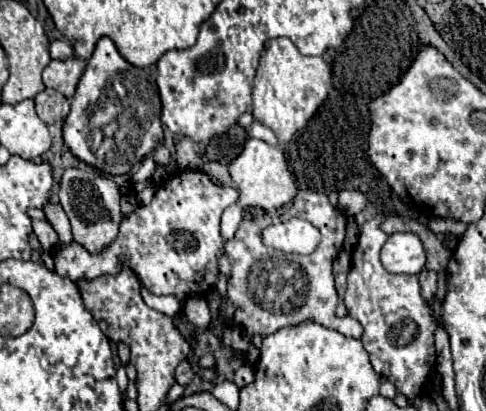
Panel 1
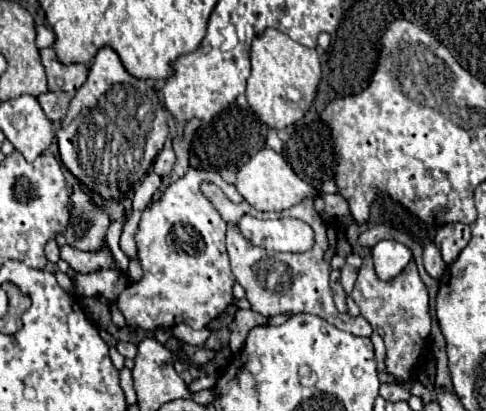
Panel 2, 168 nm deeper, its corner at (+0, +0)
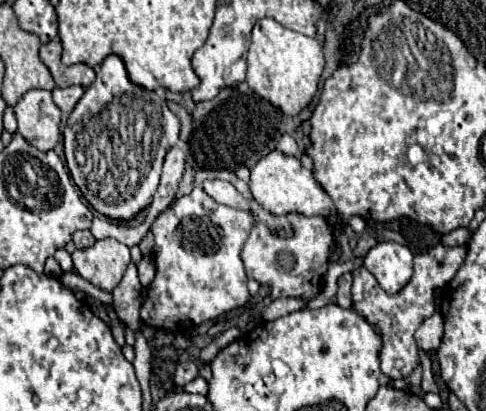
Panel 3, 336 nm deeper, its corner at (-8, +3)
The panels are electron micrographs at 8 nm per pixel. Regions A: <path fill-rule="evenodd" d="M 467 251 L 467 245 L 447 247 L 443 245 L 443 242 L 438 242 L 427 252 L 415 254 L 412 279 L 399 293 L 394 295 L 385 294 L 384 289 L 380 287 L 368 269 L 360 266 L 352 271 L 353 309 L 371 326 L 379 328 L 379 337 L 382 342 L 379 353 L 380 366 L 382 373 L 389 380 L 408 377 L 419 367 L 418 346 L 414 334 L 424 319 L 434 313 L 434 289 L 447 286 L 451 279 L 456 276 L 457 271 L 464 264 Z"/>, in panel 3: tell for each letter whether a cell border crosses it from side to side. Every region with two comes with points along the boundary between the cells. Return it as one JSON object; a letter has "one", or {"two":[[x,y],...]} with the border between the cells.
{"A":"one"}

